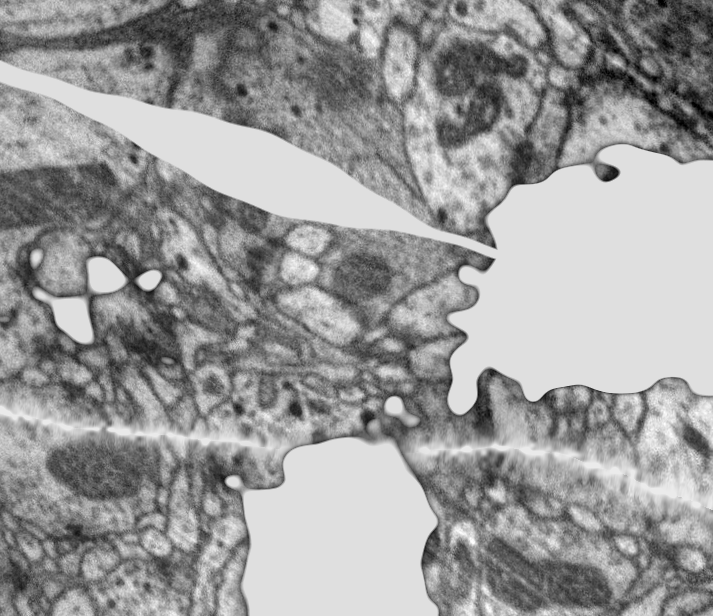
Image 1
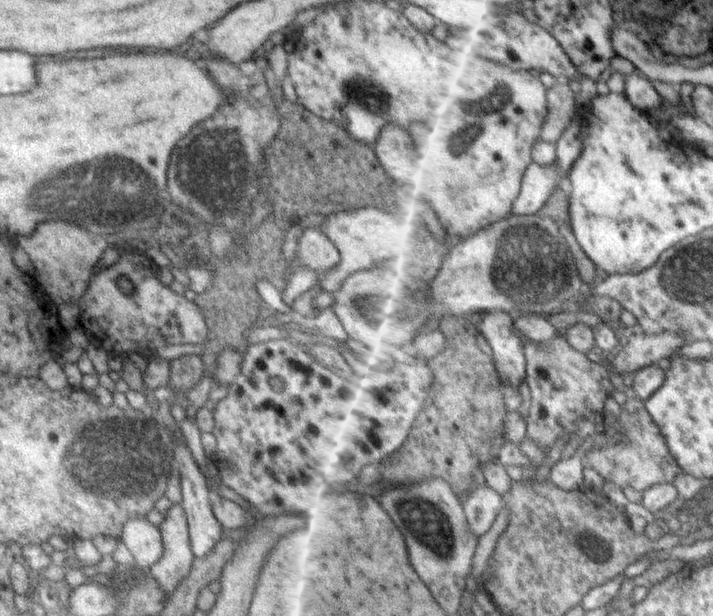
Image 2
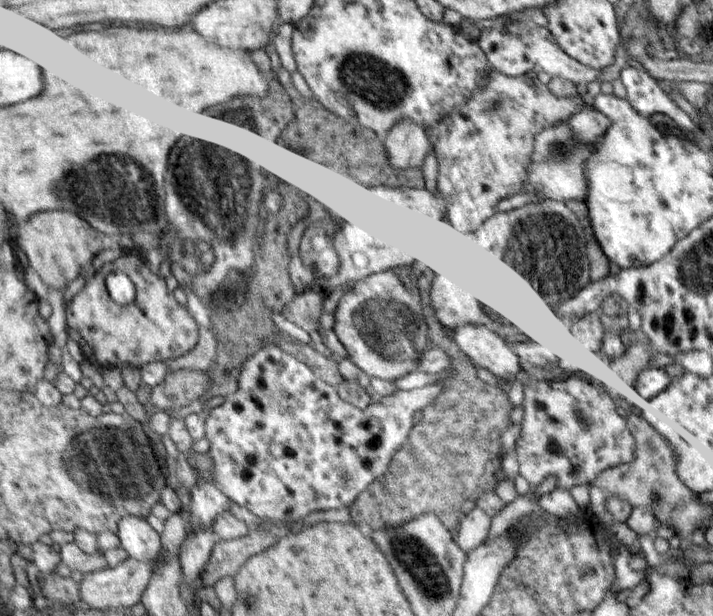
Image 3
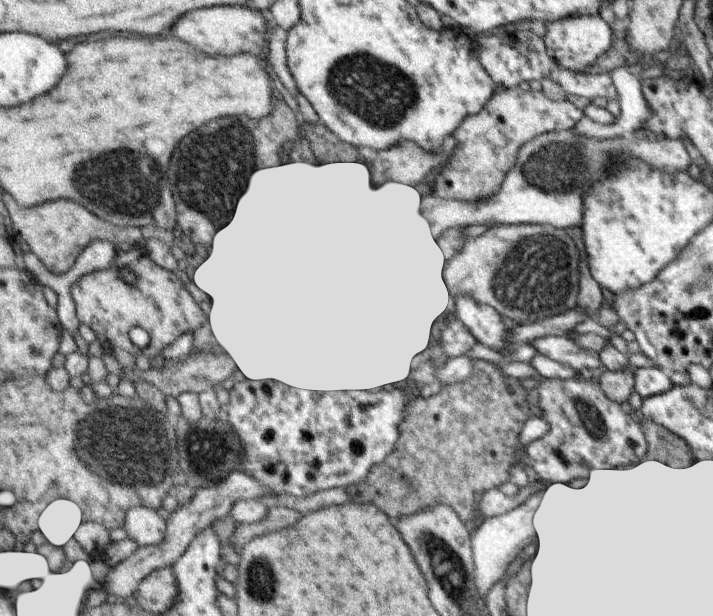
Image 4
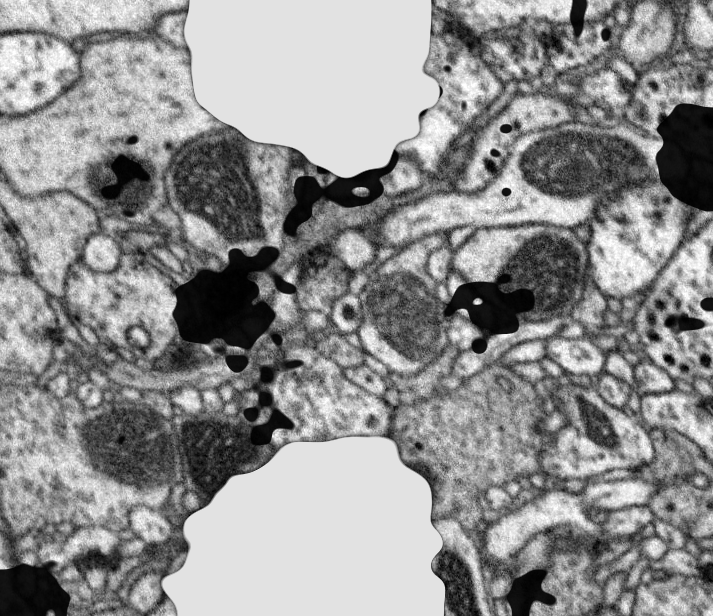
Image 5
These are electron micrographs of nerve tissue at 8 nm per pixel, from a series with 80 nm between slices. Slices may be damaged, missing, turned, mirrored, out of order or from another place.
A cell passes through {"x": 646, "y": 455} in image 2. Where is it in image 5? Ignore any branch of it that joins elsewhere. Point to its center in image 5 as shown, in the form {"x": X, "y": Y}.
{"x": 699, "y": 513}

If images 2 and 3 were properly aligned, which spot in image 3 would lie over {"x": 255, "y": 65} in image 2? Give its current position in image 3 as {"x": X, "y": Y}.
{"x": 262, "y": 48}

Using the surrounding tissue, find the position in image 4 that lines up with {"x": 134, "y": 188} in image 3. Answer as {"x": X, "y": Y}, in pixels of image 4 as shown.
{"x": 138, "y": 181}

